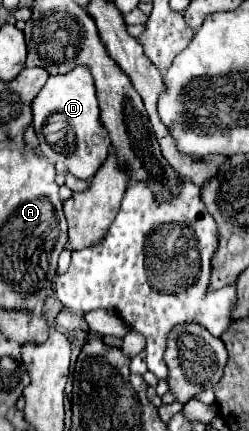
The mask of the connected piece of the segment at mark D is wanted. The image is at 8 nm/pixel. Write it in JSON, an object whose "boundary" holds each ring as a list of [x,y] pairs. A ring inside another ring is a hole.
{"boundary":[[[77,66],[67,74],[49,76],[31,106],[41,154],[55,164],[63,164],[75,178],[89,180],[105,162],[111,148],[109,134],[99,120],[99,104],[89,68]]]}

